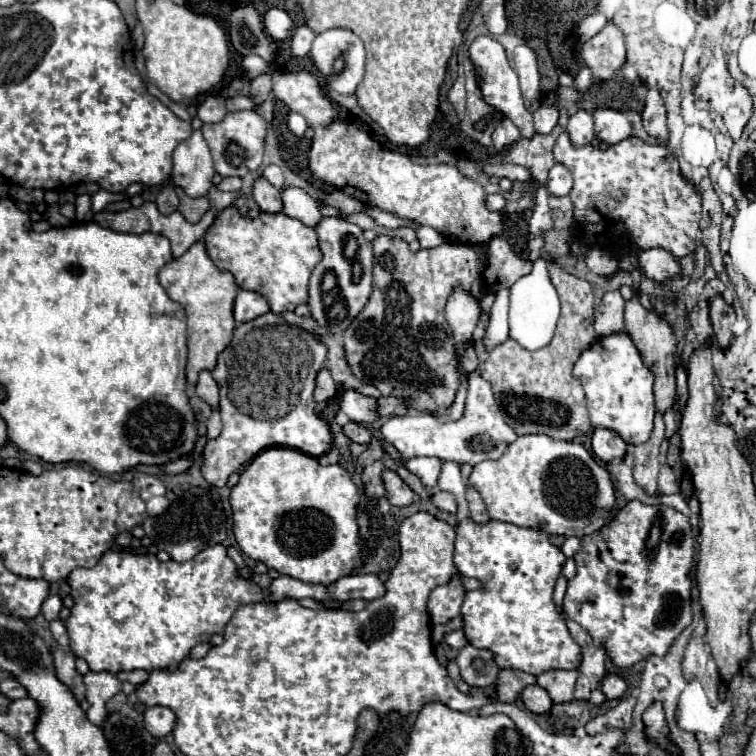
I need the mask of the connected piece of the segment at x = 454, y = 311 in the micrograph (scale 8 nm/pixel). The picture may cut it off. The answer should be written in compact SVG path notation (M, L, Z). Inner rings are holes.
M455 289L447 301L445 317L447 317L447 323L449 323L453 337L455 337L455 355L457 355L459 375L465 375L461 361L463 361L463 353L465 353L467 345L473 341L473 331L475 331L479 317L481 317L479 303L467 291Z

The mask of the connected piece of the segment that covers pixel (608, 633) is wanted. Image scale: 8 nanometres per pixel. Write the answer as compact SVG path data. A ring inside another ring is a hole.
M629 501L617 517L599 531L581 537L581 551L575 555L577 575L569 581L563 609L589 631L597 645L605 645L619 667L631 667L649 655L665 655L675 637L691 623L691 567L693 533L679 511L665 505L643 505Z

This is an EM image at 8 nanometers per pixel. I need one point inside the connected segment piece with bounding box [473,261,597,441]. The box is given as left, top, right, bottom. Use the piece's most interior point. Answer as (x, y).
(517, 375)

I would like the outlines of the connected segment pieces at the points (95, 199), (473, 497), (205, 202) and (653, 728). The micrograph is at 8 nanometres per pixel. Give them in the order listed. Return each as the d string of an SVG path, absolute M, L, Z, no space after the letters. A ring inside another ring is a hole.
M100 189L91 197L91 209L94 213L98 213L112 202L118 202L127 199L127 195L124 193L111 193Z
M467 485L467 501L469 501L469 517L477 523L487 523L489 515L483 505L483 499L479 497L479 491L473 485Z
M177 187L177 195L179 195L179 213L183 213L183 217L189 221L189 223L199 223L201 217L207 213L207 209L211 207L211 201L209 197L187 197L179 187Z
M653 703L645 713L643 713L643 721L645 721L645 729L647 729L647 735L659 743L661 747L667 747L671 751L673 745L667 741L667 725L665 725L665 715L663 715L663 707L661 703Z

